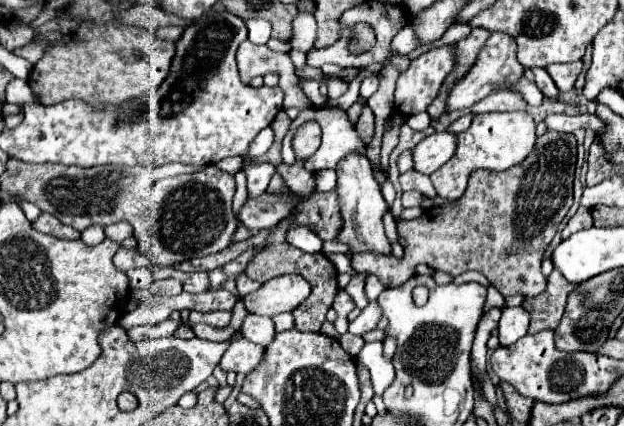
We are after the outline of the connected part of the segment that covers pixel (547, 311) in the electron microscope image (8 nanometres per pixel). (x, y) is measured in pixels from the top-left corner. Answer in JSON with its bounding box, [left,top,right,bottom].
[522,271,576,333]

